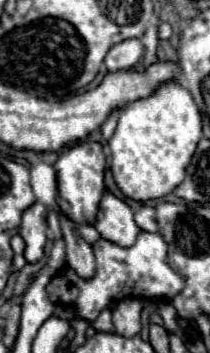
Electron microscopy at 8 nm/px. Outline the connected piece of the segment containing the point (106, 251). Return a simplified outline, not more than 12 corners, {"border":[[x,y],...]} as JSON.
{"border":[[160,234],[130,248],[92,244],[96,274],[72,268],[46,286],[94,322],[122,298],[174,298],[184,280],[168,266]]}

